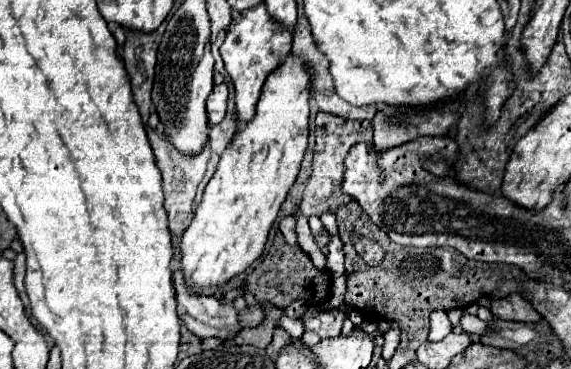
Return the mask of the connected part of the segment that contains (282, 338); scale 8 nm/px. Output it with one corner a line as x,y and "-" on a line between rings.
276,327
276,329
274,329
272,343
268,345
268,351
270,351
270,353
278,353
286,343
290,343
290,335
288,335
288,331
282,329
282,327

